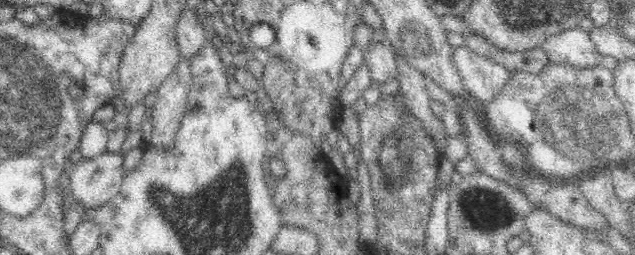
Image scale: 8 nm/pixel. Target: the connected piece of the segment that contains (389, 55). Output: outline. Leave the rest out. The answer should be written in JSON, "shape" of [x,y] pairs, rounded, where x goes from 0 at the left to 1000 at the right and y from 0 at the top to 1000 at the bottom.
{"shape":[[[583,157],[572,196],[572,243],[583,278],[584,314],[600,333],[617,306],[625,271],[625,220],[611,157]]]}

